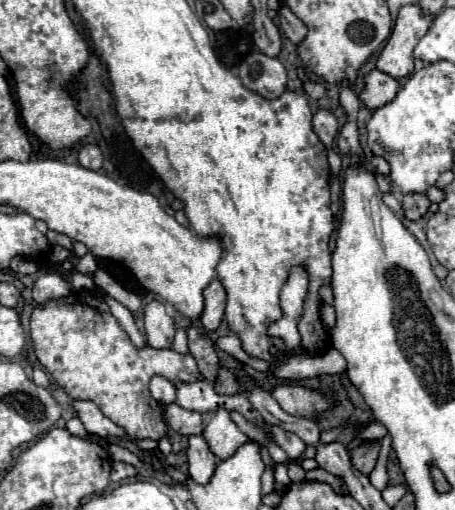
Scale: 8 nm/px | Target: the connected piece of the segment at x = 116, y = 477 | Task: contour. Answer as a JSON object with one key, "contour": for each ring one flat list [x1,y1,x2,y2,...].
{"contour":[[114,462,114,464,112,464,110,480,112,480,112,482,120,482,120,480,132,478,132,476,136,476,136,474,138,474,138,470,136,470,132,464,126,464,126,462]]}

